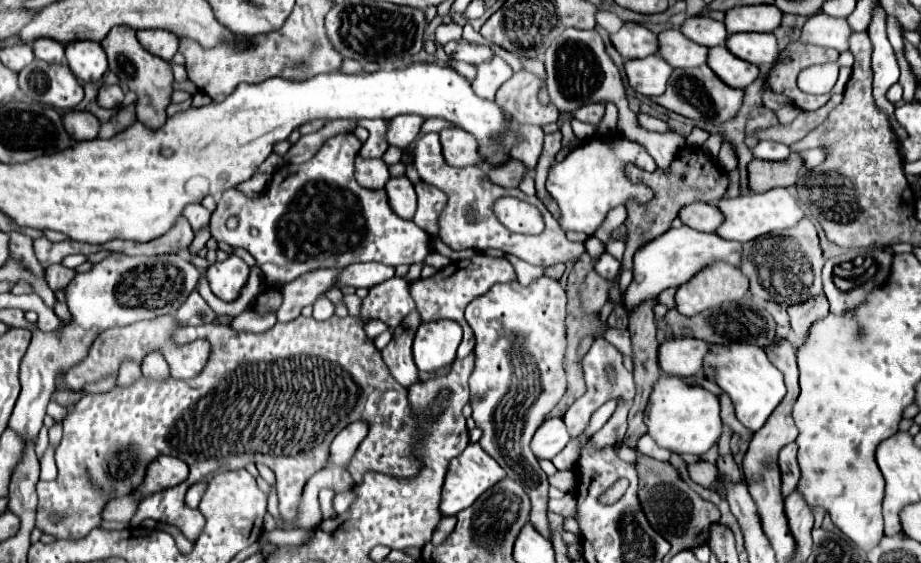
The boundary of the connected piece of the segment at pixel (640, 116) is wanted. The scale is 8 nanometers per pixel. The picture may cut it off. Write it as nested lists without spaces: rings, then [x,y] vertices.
[[[637,113],[637,123],[647,131],[659,131],[659,133],[669,131],[669,125],[665,121],[659,121],[659,119],[655,119],[655,117],[647,115],[647,113]]]

